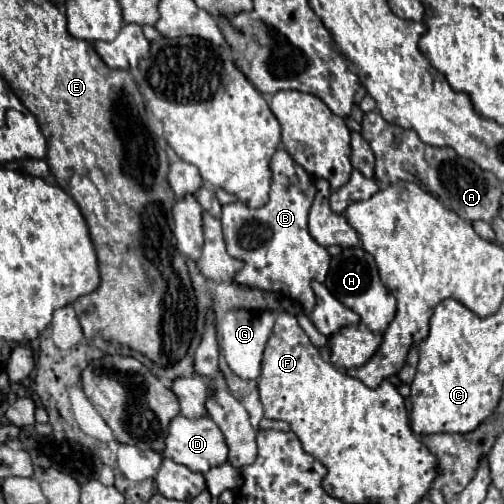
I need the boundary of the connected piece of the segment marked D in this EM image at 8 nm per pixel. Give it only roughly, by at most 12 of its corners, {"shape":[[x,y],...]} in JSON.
{"shape":[[176,416],[166,458],[206,474],[228,448],[208,418]]}

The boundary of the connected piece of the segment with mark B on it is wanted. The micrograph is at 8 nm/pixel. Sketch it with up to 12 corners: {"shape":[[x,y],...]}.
{"shape":[[278,148],[266,206],[222,206],[234,282],[310,314],[330,254],[306,222],[316,186]]}

